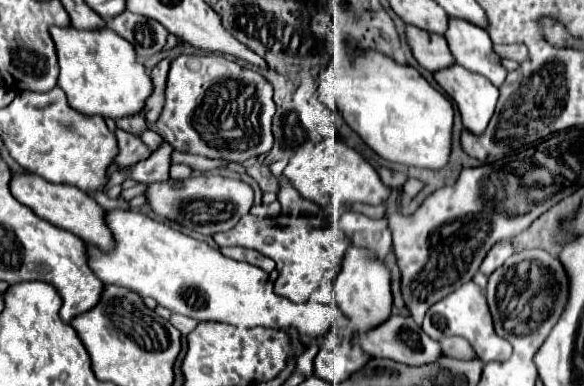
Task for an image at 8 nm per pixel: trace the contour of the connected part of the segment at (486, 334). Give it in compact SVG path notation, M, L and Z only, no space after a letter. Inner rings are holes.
M473 281L461 285L457 291L453 291L451 295L447 295L439 303L435 303L427 311L427 315L425 315L423 331L431 339L435 339L435 341L443 339L445 335L449 335L449 337L453 337L453 335L465 337L471 343L471 347L475 349L475 353L479 355L479 359L483 363L489 363L489 361L507 361L509 355L511 355L511 345L493 331L493 321L491 321L491 313L489 313L485 295L481 293L481 289Z

